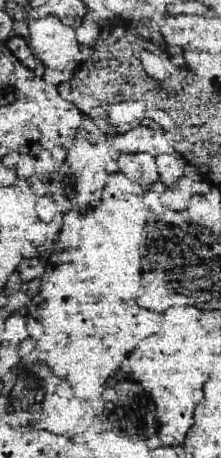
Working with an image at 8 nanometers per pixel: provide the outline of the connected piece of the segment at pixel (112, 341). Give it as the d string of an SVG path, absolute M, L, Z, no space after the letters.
M118 171L108 177L102 191L102 201L98 201L94 209L86 209L86 213L64 213L64 227L54 249L54 263L48 265L40 291L32 295L26 305L24 321L30 339L36 341L36 349L30 353L30 357L46 363L56 377L68 381L72 393L80 399L92 401L102 383L122 365L132 349L146 337L160 331L160 315L136 305L136 295L142 285L142 271L138 265L140 233L148 219L142 197L148 189L148 185L138 185Z

